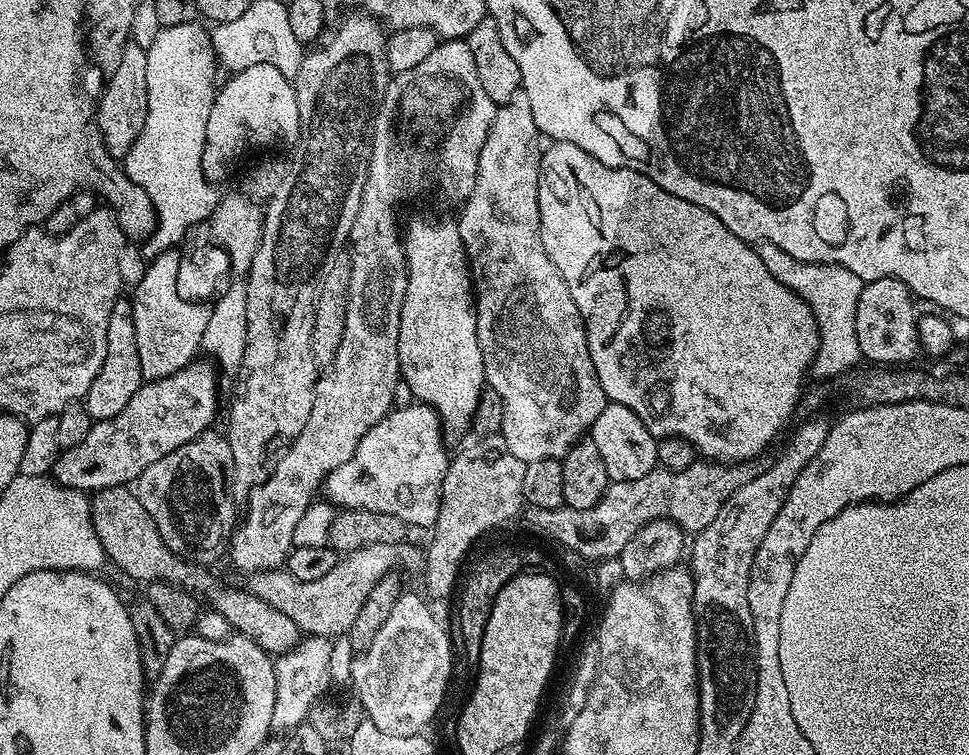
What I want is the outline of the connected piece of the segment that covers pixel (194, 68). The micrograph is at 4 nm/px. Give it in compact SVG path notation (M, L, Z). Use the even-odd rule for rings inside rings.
M200 22L161 28L146 51L146 122L142 126L142 134L138 134L134 146L130 146L130 150L124 155L122 167L130 182L142 186L142 190L150 194L150 202L154 202L156 229L142 244L145 257L151 258L179 245L216 208L217 185L208 180L202 170L202 150L206 146L206 122L210 118L210 106L216 97L218 61L212 45L212 33L207 27L204 29Z

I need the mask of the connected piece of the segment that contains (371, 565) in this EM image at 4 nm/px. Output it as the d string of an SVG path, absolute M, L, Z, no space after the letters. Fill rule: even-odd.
M370 543L369 546L343 553L334 568L312 582L294 578L285 568L253 573L249 577L248 589L290 620L306 620L306 596L368 596L390 569L399 564L417 563L420 552L410 544Z

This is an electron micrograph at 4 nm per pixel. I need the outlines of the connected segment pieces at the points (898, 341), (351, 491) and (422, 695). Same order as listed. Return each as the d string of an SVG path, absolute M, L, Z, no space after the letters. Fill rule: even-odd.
M893 276L869 280L863 285L858 297L857 313L854 325L857 330L855 347L876 366L904 366L918 356L920 339L918 338L917 301L911 290Z
M411 402L405 408L393 407L358 442L358 450L342 466L338 466L329 476L324 477L322 492L333 505L344 510L357 508L378 514L394 514L402 518L413 529L431 529L438 518L438 506L442 494L442 478L446 478L450 452L444 449L446 437L440 426L438 414L430 406Z
M406 591L401 594L394 603L390 618L374 635L374 642L352 661L350 684L356 687L354 695L360 701L363 715L372 720L378 730L386 730L386 734L421 735L425 731L424 727L439 714L444 695L448 692L448 679L452 676L452 640L447 630L436 621L435 614L428 609L429 601L423 595L420 596Z

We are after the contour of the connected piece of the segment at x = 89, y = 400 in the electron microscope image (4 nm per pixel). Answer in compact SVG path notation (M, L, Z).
M121 298L114 302L114 310L110 310L110 323L106 329L106 358L102 358L102 366L90 382L90 390L83 398L83 406L90 414L93 422L114 418L126 407L126 402L138 394L141 384L145 383L142 374L142 362L138 362L138 337L134 334L134 310L132 301Z

